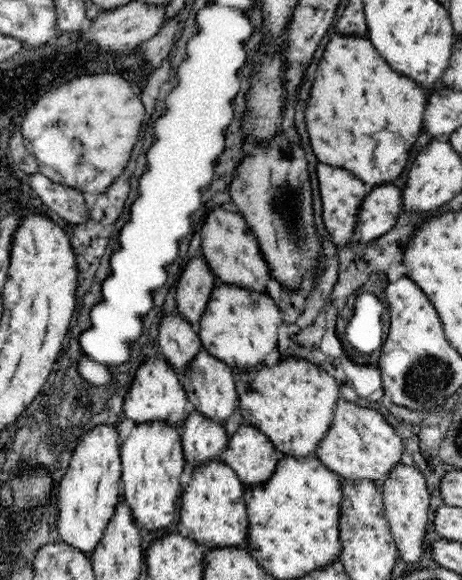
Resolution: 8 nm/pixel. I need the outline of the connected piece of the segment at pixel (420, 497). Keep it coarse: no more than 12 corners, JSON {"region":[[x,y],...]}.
{"region":[[404,463],[381,488],[390,532],[405,564],[422,560],[430,495]]}

